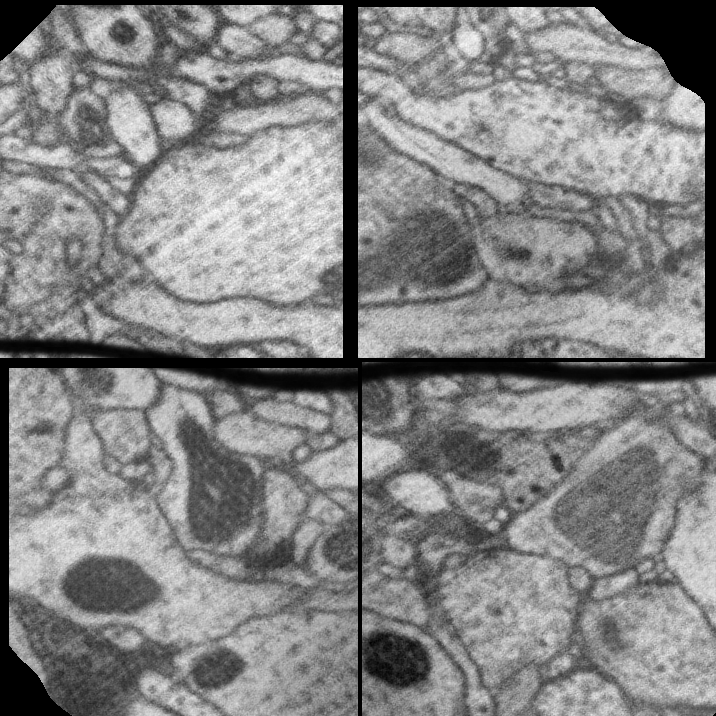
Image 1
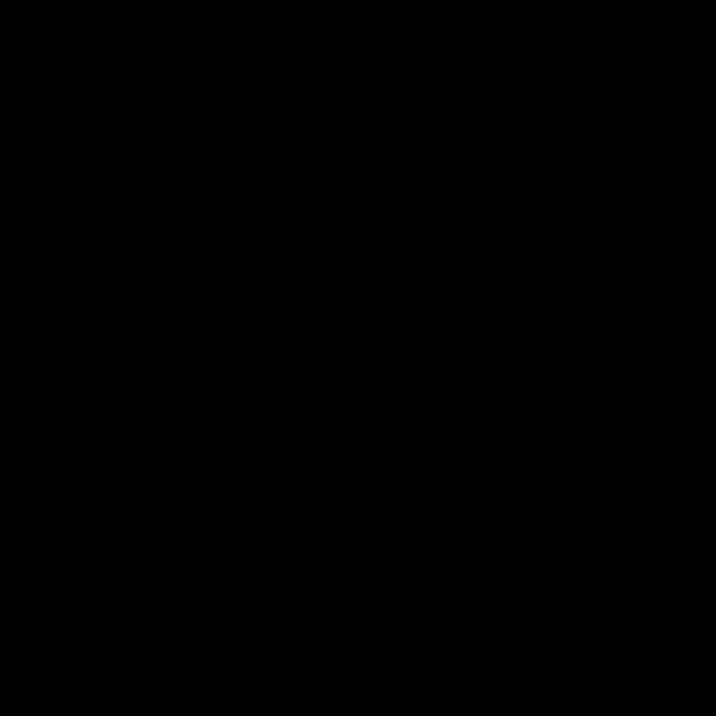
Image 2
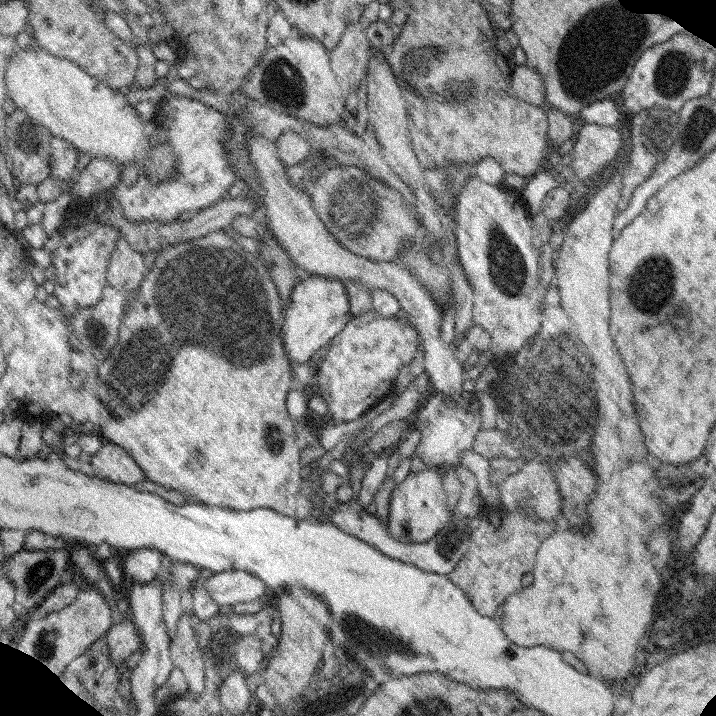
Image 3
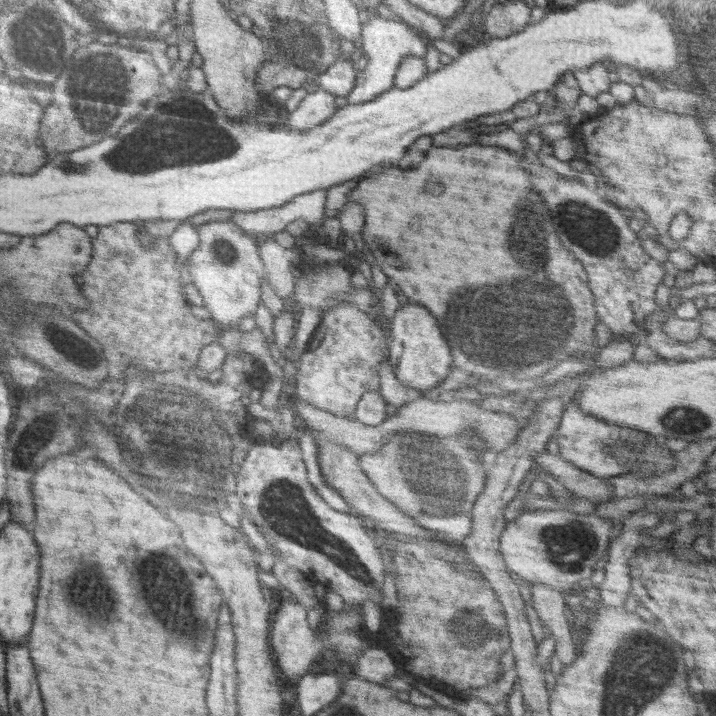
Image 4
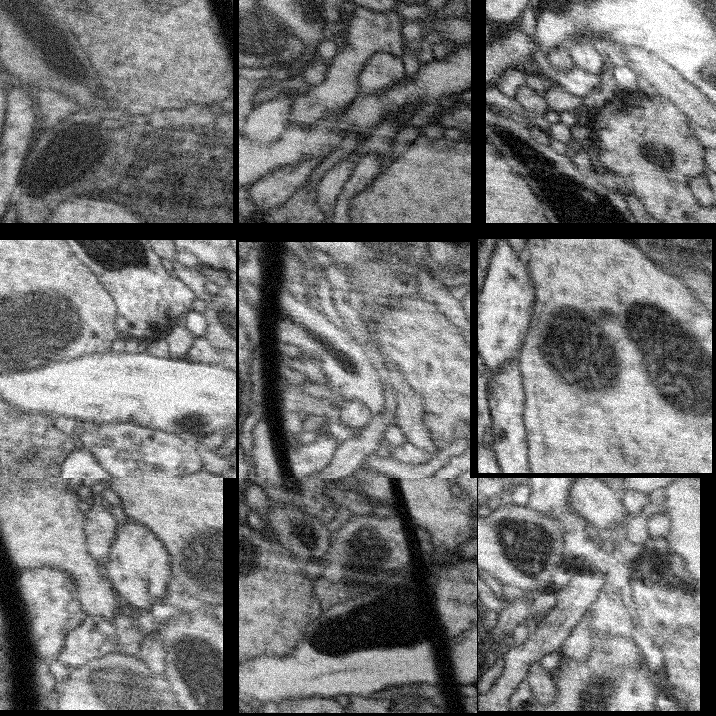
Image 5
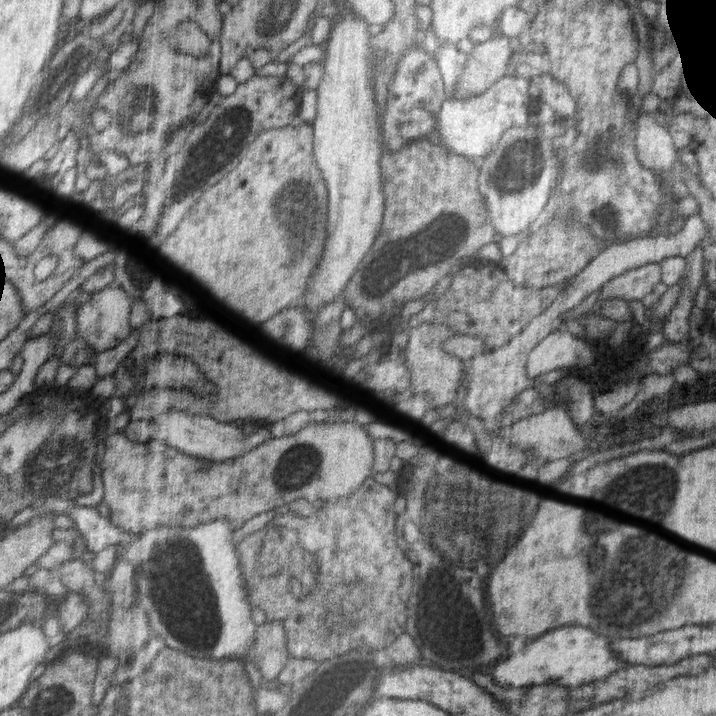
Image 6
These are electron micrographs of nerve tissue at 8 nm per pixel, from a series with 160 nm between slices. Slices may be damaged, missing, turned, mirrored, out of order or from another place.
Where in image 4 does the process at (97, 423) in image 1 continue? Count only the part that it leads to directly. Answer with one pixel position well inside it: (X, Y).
(137, 310)

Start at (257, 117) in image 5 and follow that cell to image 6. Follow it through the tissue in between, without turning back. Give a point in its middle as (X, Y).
(202, 437)

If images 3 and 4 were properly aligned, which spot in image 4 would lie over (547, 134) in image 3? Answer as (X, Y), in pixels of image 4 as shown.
(335, 650)

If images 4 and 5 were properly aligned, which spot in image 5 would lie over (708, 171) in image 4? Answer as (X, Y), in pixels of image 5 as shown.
(711, 155)

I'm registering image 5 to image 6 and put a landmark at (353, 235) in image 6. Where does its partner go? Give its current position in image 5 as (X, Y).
(0, 381)

